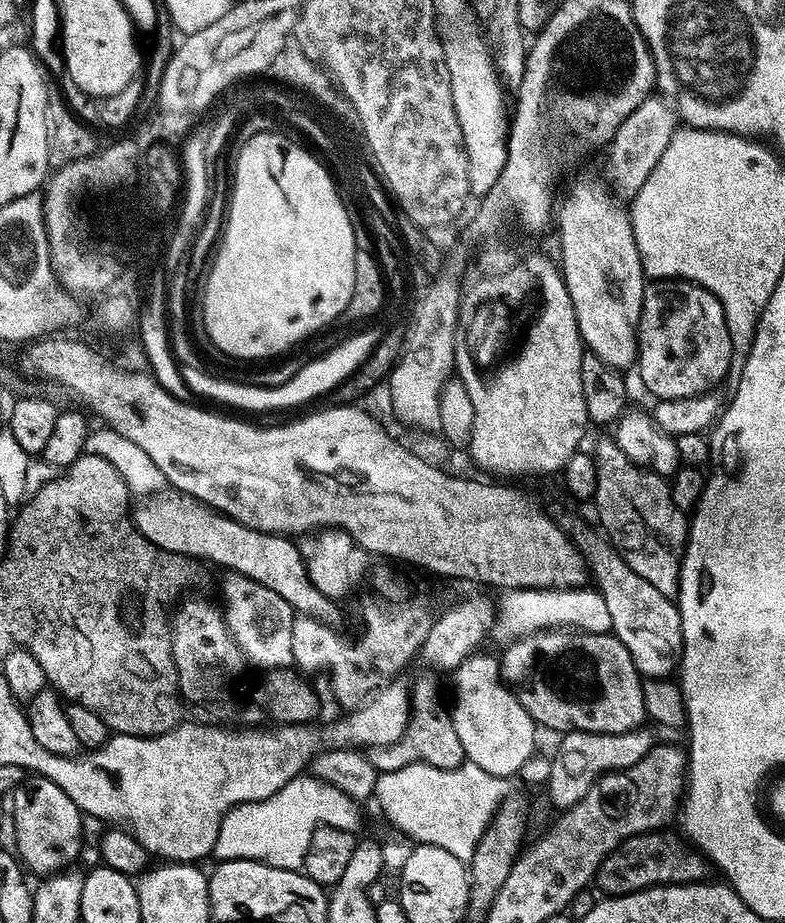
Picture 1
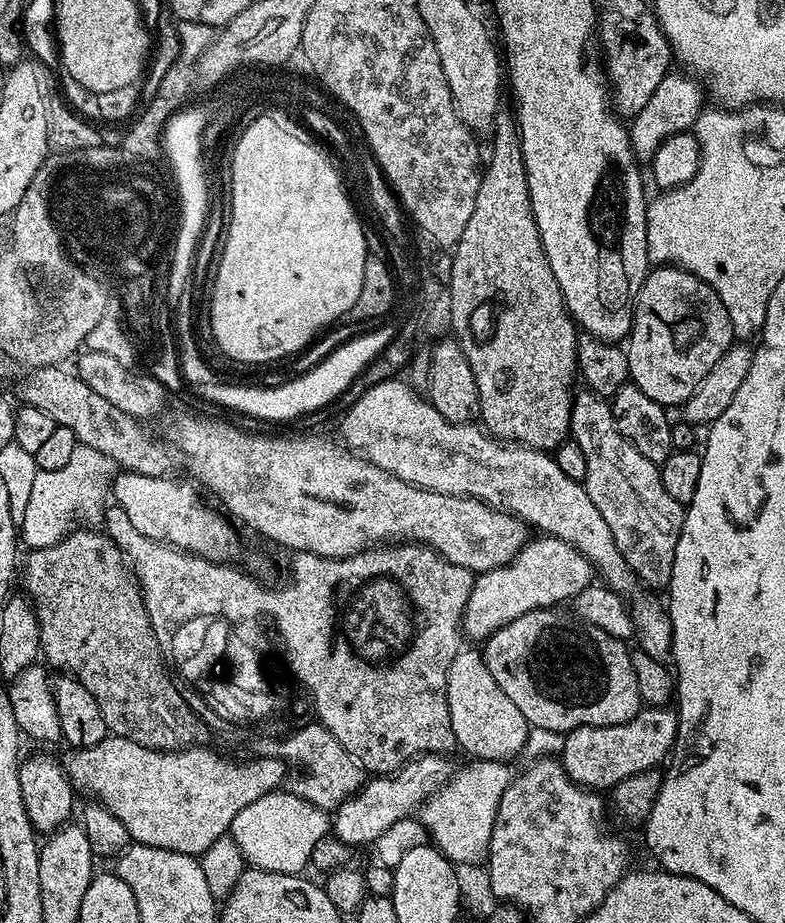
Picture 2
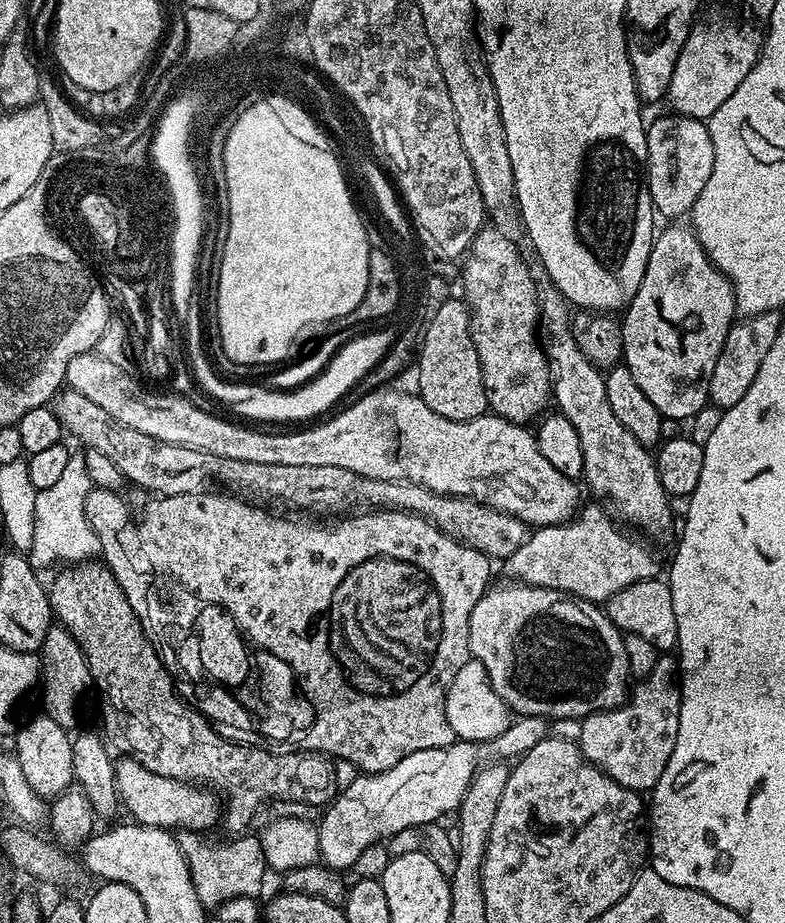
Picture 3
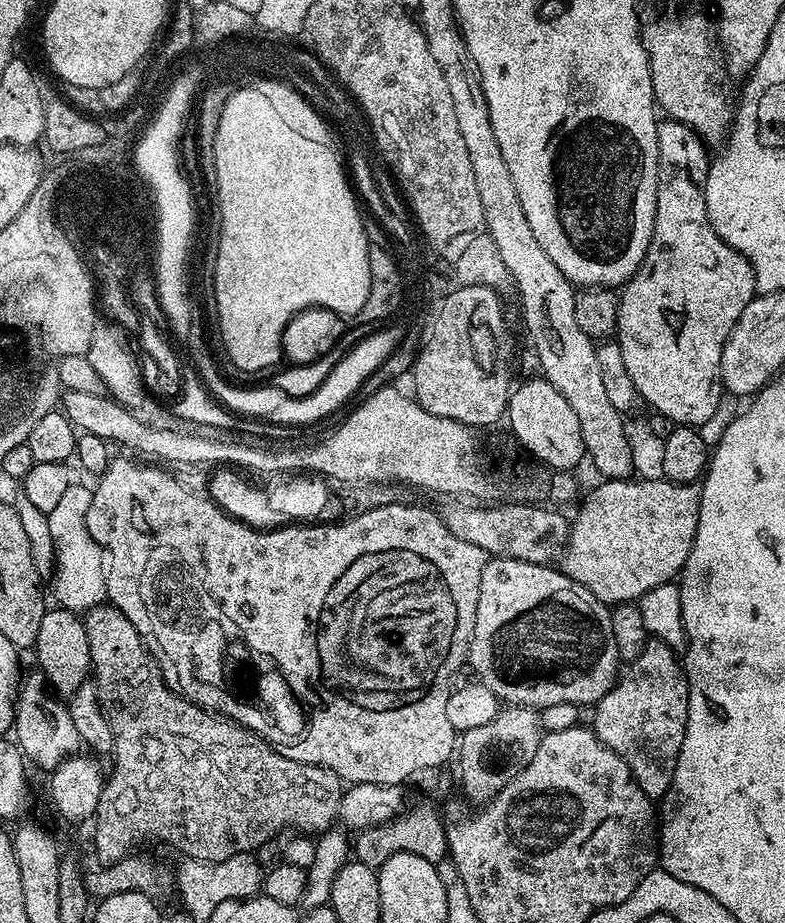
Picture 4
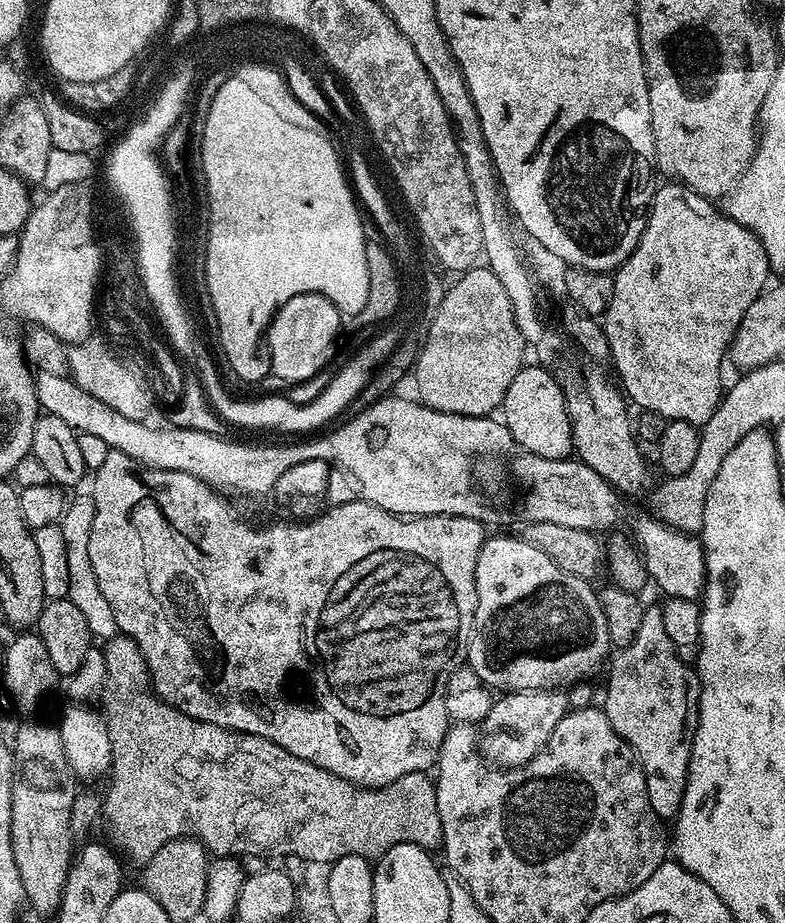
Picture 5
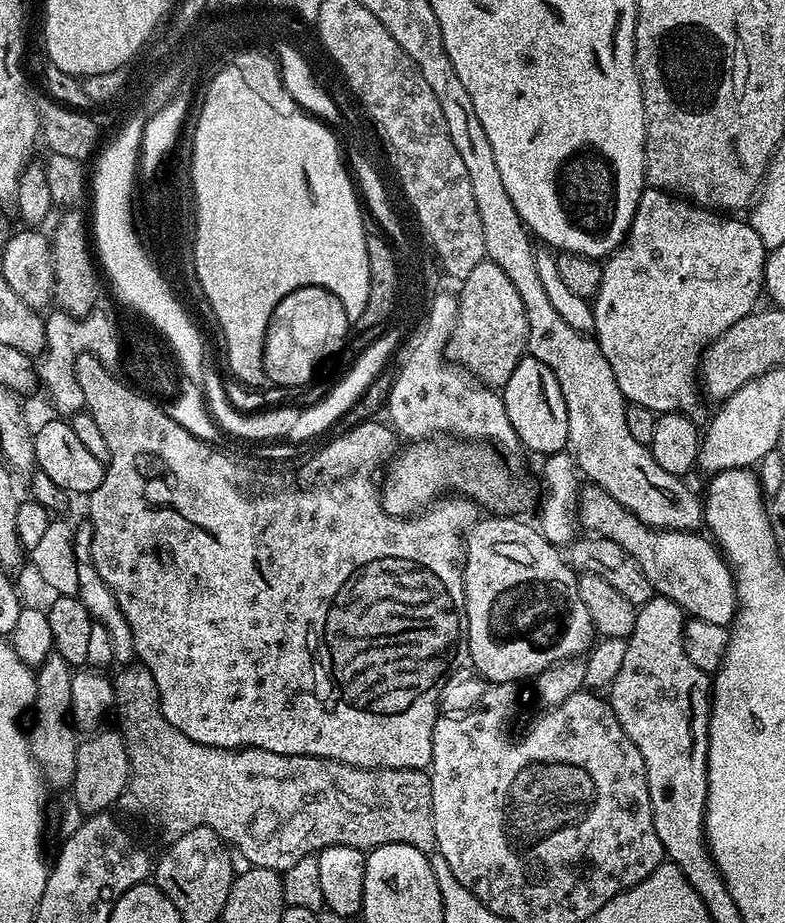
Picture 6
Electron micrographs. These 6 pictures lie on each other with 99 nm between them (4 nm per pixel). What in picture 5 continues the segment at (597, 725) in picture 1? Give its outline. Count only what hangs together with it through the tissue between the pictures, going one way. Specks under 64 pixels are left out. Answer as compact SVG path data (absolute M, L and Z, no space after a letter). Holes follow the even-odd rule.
M489 535L478 554L476 617L472 623L472 639L468 642L467 667L476 671L475 679L479 683L501 693L539 688L564 690L587 681L600 667L600 671L605 667L613 651L597 589L592 589L589 581L566 574L538 546L516 536Z

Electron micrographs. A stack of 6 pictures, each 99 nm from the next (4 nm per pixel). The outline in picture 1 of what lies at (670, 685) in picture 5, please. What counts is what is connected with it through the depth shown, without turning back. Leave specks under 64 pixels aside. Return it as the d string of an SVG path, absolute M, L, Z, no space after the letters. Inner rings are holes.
M647 727L635 728L622 734L594 734L593 732L566 732L559 737L560 749L551 757L550 776L546 783L548 796L558 810L575 806L601 775L630 767L651 751L654 739Z

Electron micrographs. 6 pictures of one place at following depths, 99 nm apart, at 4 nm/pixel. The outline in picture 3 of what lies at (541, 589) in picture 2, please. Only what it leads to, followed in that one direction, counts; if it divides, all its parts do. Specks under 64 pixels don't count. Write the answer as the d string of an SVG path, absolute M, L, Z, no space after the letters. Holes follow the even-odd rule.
M585 503L569 523L536 528L528 540L508 556L506 567L512 575L509 577L536 588L553 588L578 600L593 602L607 602L618 590L626 590L626 586L639 580L657 579L660 564L643 544L645 541L627 536L603 503L592 503L596 504Z

